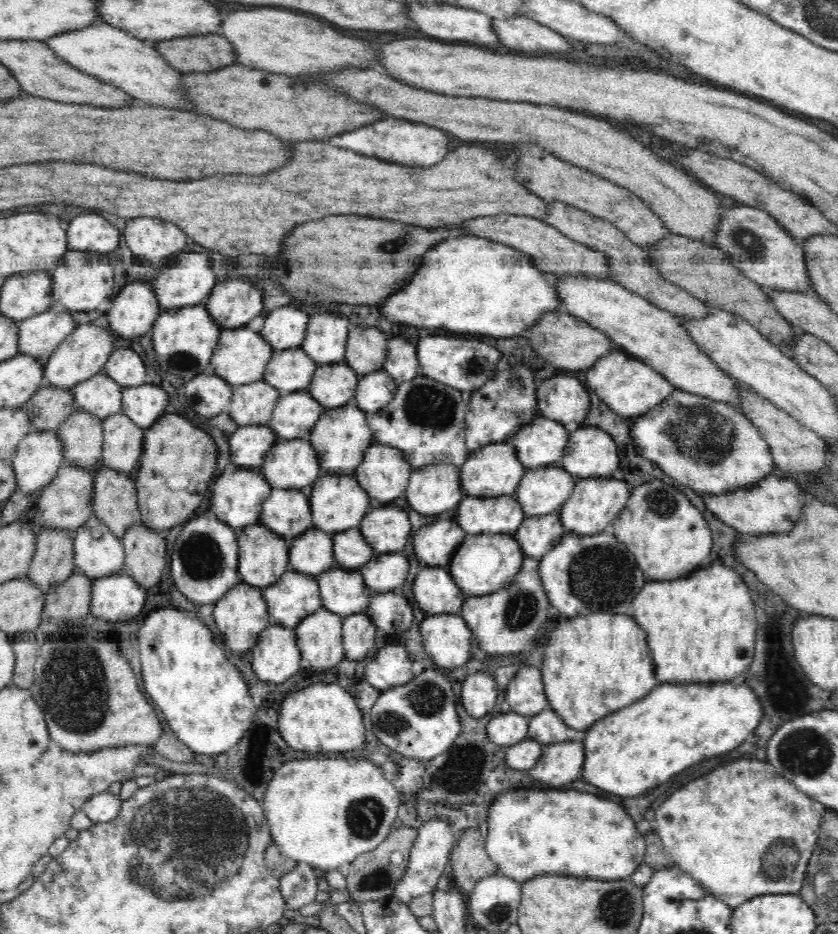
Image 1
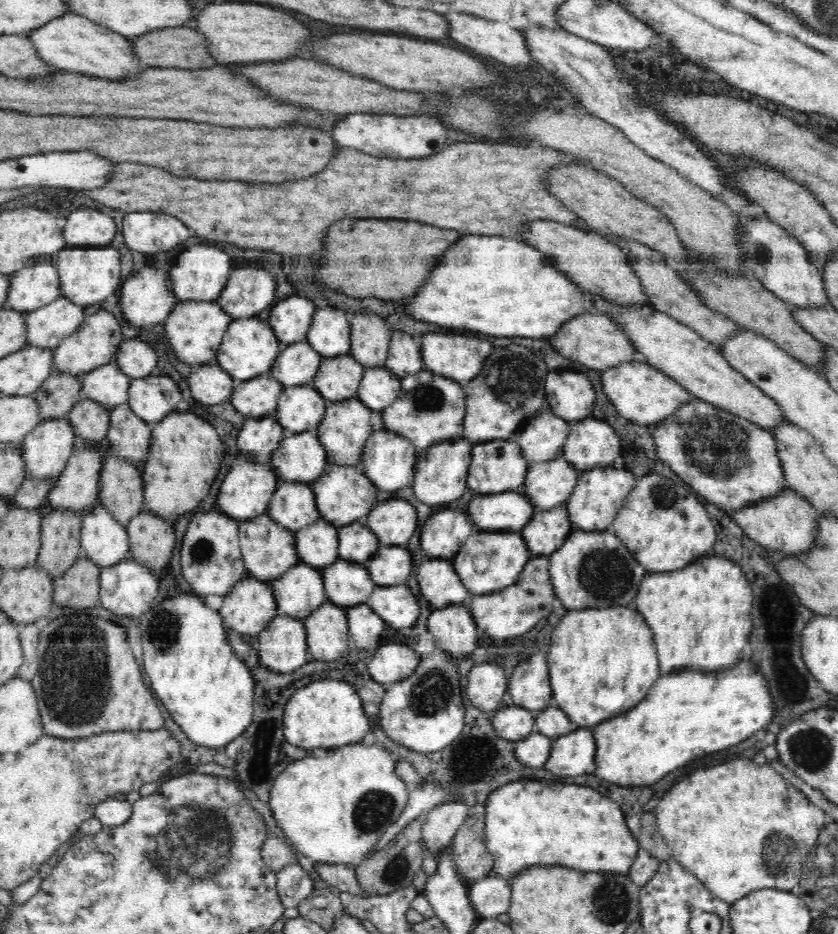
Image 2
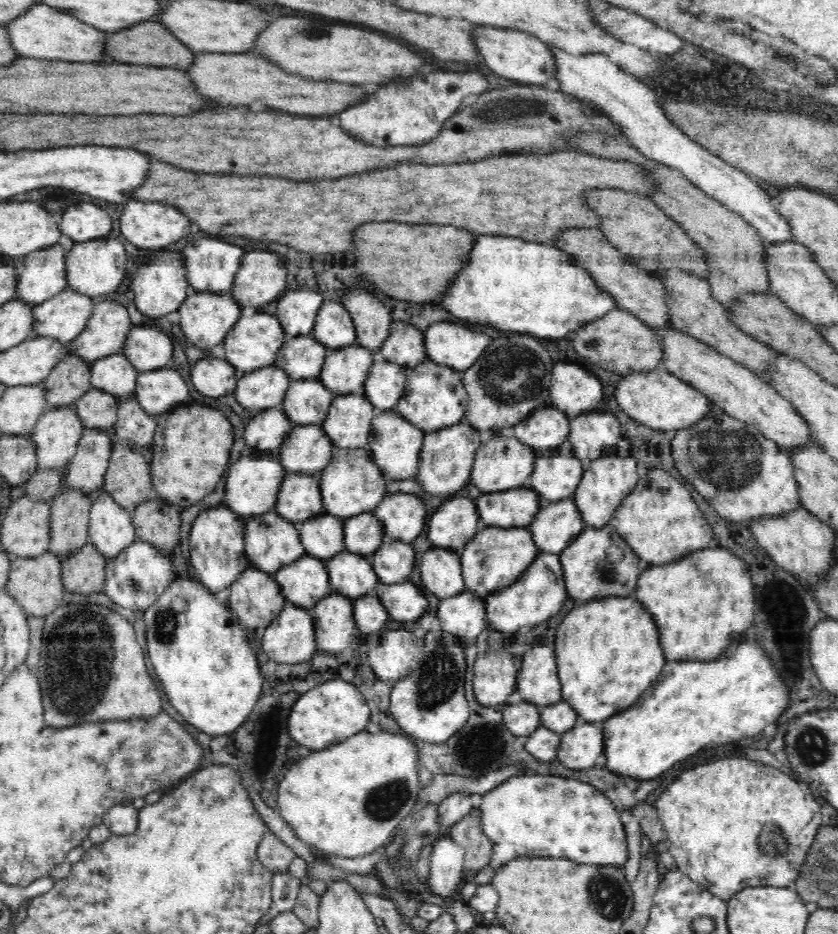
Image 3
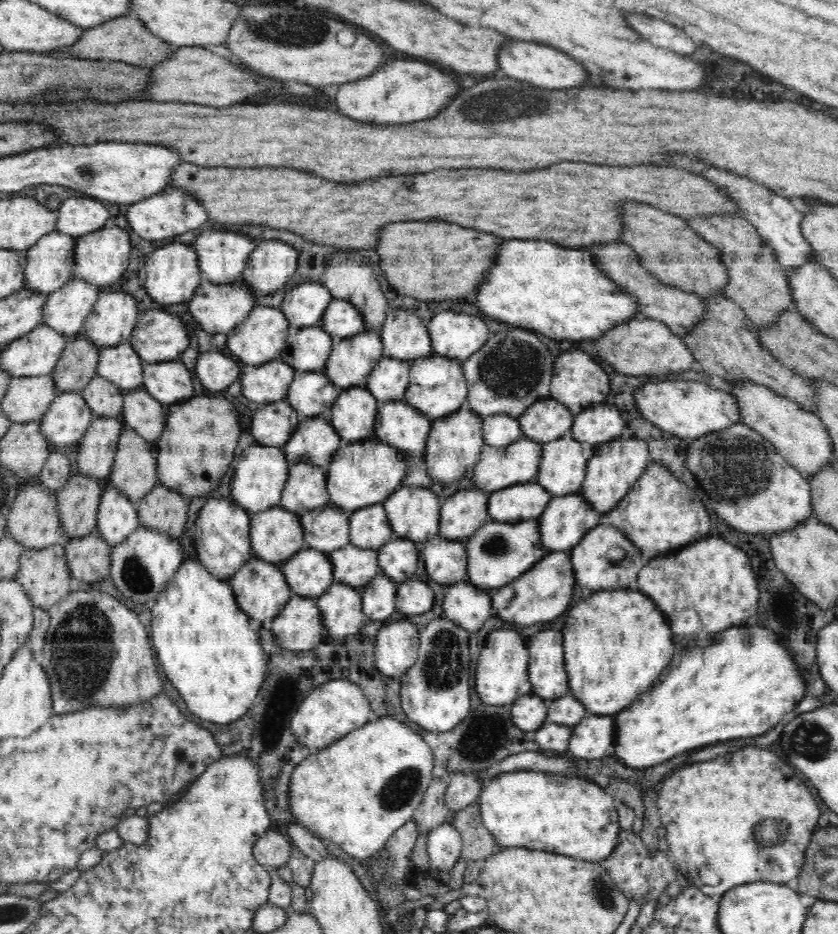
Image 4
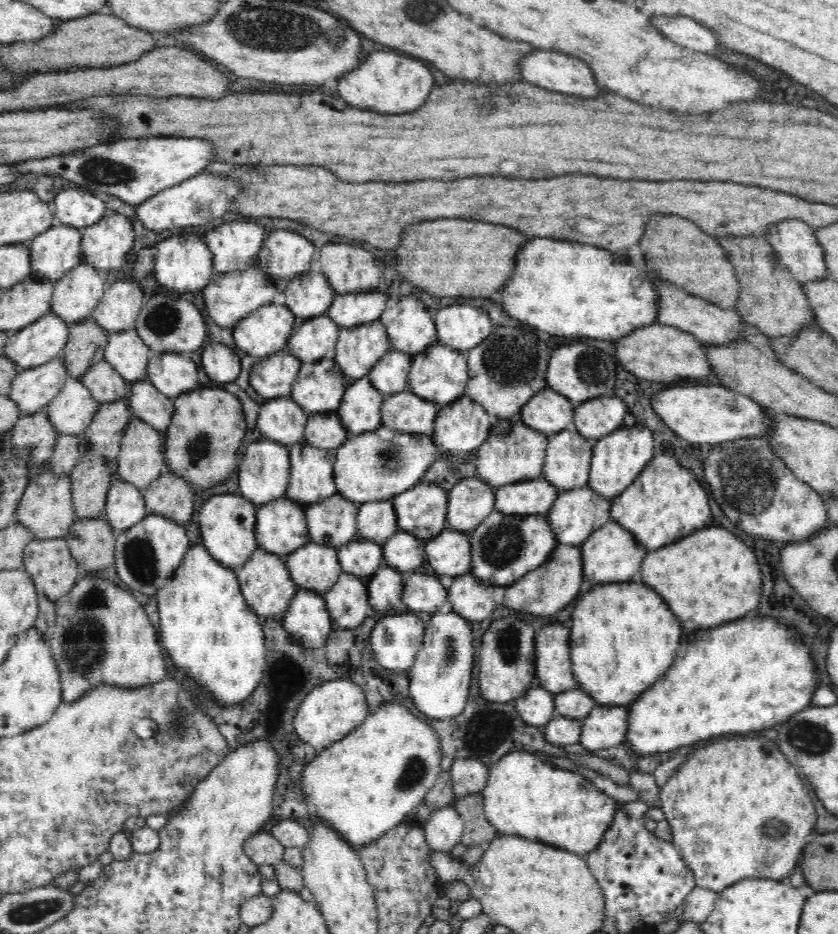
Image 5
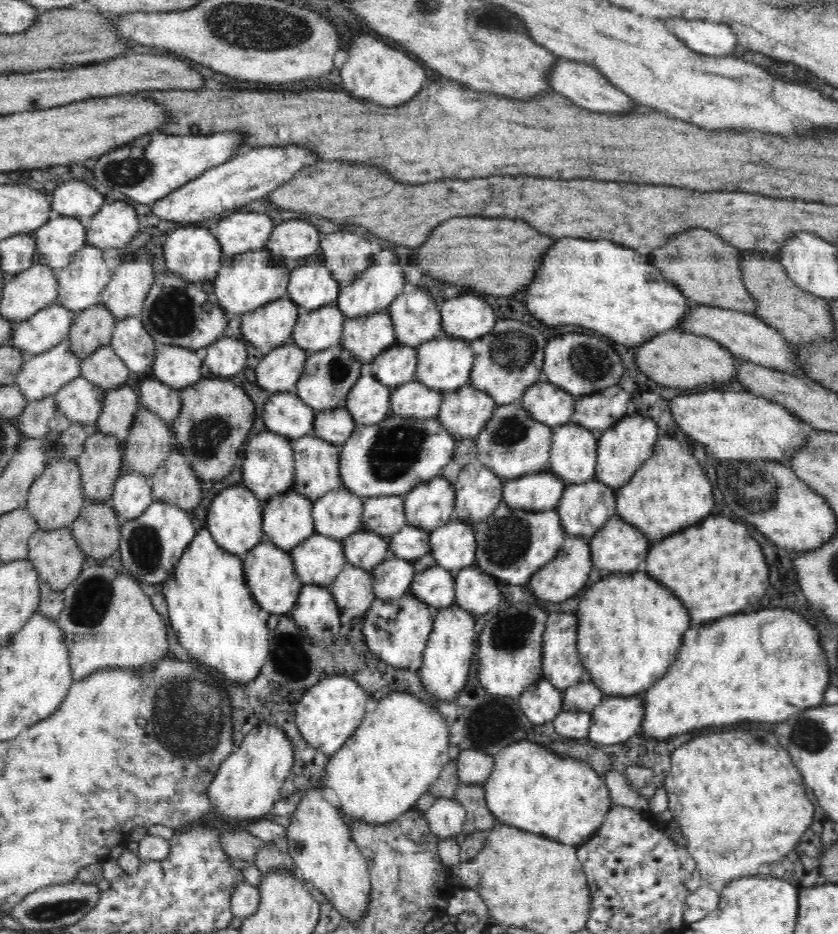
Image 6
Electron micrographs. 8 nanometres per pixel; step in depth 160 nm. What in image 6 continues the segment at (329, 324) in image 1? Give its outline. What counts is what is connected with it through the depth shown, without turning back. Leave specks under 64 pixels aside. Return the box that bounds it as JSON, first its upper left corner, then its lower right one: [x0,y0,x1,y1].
[337,250,406,318]

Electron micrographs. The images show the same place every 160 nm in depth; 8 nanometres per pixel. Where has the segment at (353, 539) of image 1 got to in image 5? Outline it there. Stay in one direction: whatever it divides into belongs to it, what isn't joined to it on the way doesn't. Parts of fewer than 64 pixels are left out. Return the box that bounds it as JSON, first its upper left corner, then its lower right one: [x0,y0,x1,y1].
[357,500,398,544]

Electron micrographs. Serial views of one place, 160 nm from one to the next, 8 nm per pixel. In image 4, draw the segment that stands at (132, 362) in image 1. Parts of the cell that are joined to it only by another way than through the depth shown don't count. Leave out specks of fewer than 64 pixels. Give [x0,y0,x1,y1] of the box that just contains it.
[129,310,190,364]

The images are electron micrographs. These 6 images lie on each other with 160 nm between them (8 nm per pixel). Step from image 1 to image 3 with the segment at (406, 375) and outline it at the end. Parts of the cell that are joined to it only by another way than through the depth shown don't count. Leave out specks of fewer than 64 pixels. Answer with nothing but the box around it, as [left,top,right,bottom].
[378,320,426,367]

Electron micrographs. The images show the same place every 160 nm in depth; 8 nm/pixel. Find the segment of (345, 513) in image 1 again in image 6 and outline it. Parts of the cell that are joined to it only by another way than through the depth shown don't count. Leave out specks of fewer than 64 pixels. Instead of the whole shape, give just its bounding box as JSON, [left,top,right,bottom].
[339,415,455,498]

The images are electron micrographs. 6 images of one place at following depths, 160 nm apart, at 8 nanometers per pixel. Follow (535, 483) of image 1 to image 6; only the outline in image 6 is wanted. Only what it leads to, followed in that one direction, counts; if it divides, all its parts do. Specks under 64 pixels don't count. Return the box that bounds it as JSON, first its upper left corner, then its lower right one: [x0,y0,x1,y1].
[548,422,598,485]

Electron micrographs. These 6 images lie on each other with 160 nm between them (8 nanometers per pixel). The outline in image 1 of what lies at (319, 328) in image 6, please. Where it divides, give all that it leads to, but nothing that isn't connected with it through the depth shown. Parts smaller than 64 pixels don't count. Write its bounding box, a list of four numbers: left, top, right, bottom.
[263,348,317,394]

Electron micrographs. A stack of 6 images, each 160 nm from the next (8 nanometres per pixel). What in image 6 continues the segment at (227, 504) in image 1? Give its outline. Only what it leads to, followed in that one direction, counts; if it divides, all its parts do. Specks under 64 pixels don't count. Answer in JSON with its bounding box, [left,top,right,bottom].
[242,430,294,501]

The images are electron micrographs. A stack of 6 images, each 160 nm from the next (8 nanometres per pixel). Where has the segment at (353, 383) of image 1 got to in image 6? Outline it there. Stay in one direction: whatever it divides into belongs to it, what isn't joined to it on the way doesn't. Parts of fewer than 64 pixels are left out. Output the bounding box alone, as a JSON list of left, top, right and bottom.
[341,311,397,366]

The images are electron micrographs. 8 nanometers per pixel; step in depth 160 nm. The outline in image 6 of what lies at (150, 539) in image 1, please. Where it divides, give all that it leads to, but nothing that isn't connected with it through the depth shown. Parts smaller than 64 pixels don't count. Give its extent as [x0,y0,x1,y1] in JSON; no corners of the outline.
[150,442,202,512]

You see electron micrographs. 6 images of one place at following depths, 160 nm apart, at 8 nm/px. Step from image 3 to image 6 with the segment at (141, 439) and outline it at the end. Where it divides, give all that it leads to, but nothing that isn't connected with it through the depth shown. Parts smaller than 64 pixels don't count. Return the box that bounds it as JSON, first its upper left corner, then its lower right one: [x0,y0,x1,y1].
[137,378,182,424]

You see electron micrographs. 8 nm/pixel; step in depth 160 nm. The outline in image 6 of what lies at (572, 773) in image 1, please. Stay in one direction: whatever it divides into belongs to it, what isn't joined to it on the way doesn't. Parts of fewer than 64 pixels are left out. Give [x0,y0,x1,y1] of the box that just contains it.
[588,694,644,745]

